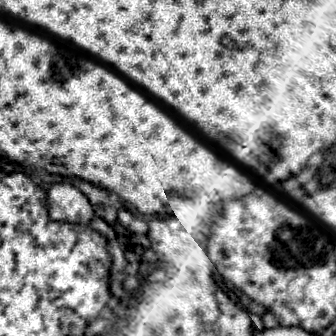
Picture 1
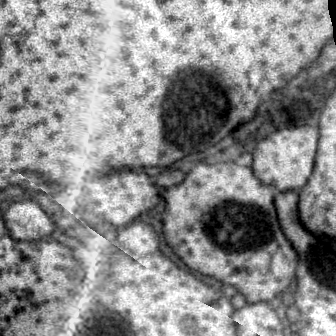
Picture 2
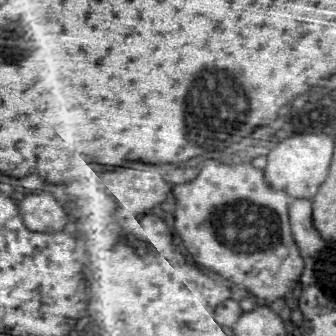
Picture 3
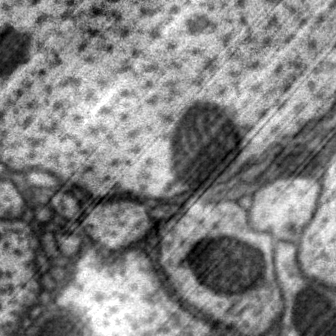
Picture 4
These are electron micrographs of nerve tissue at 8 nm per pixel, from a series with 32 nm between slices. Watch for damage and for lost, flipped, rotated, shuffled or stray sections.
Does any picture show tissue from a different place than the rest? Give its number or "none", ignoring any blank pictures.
none

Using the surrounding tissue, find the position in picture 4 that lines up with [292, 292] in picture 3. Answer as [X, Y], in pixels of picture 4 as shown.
[273, 333]

